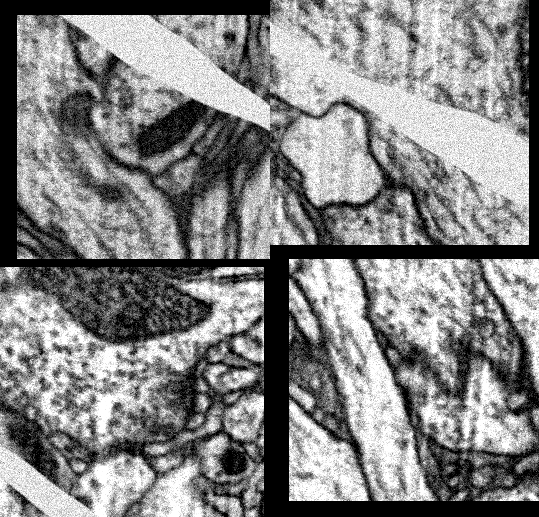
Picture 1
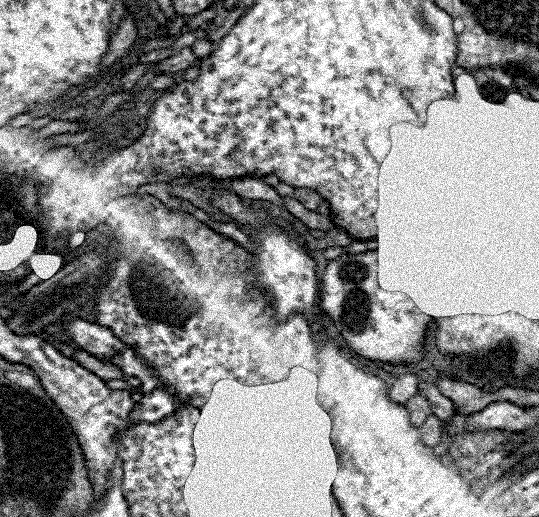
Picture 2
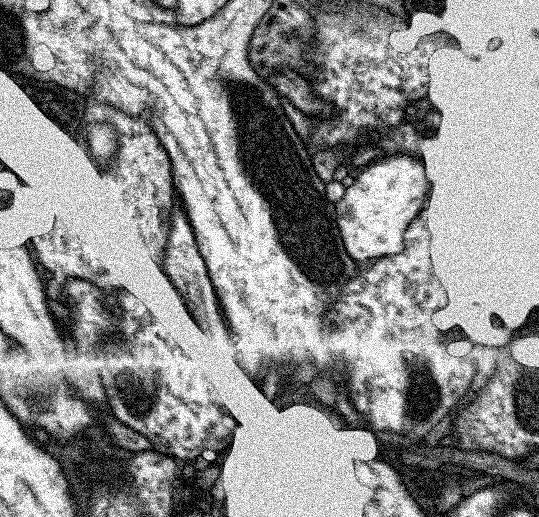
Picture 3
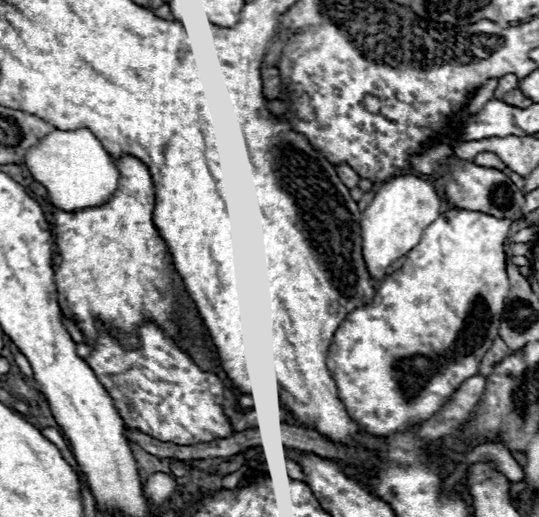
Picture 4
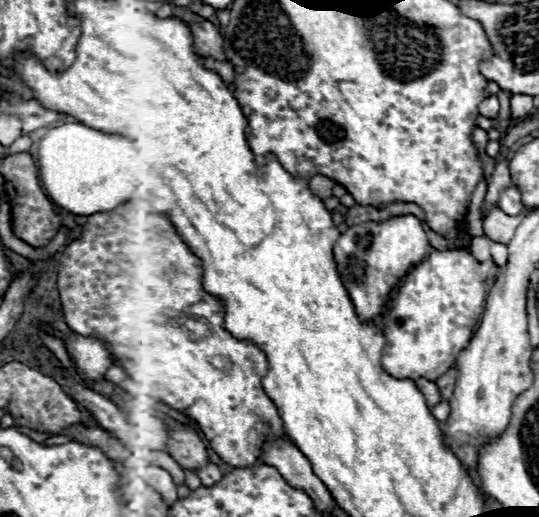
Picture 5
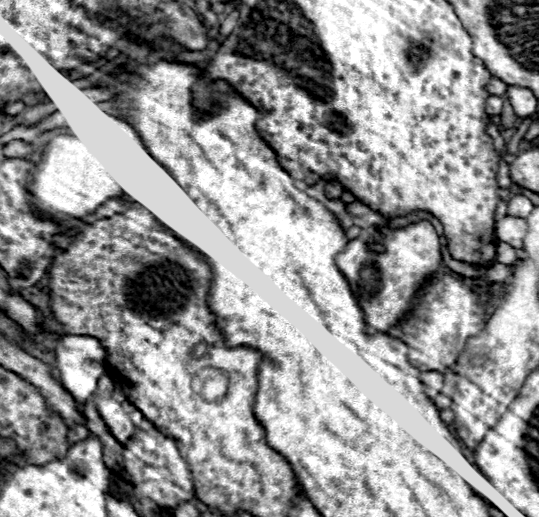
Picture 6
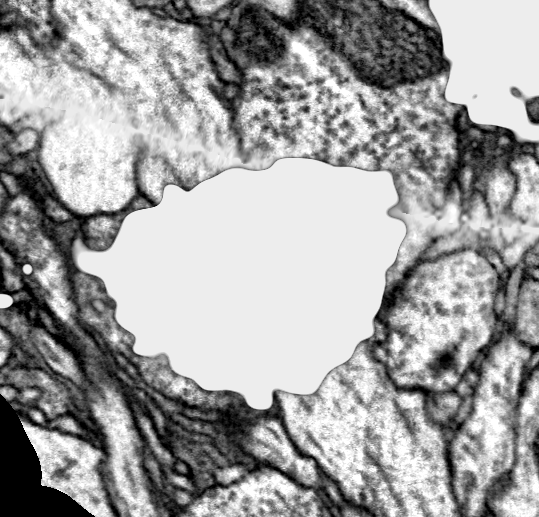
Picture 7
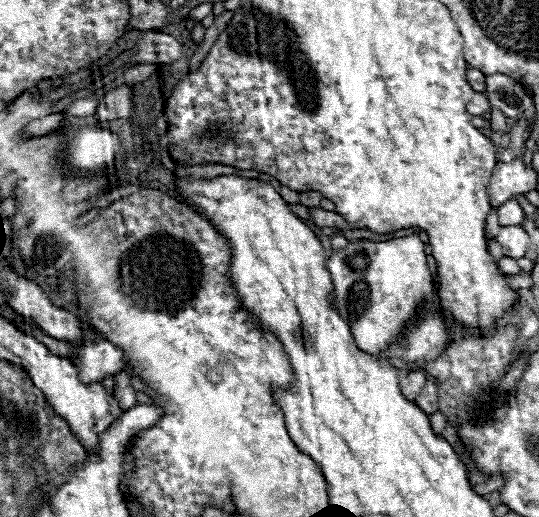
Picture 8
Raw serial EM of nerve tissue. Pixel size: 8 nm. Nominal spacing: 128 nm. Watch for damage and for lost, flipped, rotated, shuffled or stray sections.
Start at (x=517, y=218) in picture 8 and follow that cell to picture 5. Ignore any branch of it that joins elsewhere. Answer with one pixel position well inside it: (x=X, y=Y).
(x=510, y=203)

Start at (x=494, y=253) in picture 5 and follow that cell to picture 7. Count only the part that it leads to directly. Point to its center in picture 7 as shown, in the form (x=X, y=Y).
(x=512, y=255)

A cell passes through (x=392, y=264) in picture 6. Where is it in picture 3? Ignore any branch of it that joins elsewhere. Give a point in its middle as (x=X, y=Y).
(x=386, y=198)

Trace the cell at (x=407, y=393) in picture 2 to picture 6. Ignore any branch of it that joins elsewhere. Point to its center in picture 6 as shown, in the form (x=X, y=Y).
(x=433, y=381)

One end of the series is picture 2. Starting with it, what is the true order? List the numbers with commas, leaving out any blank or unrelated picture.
2, 8, 6, 5, 7, 1, 4, 3

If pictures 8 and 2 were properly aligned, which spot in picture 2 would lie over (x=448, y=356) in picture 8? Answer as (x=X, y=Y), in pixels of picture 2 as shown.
(x=444, y=357)

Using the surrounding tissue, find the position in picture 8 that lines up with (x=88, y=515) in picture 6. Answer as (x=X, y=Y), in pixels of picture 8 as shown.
(x=106, y=507)

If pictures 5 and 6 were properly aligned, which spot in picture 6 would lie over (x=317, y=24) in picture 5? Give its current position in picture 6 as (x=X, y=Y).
(x=328, y=19)

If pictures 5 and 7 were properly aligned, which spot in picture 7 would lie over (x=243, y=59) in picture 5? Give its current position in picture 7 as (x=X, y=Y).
(x=233, y=63)

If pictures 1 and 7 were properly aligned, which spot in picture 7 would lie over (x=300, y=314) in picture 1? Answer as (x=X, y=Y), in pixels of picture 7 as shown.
(x=28, y=321)

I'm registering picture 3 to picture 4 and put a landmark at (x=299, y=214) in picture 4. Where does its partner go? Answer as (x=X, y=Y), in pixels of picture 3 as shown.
(x=281, y=211)

